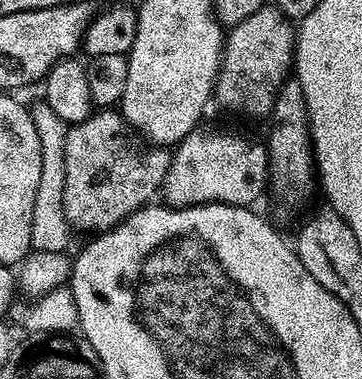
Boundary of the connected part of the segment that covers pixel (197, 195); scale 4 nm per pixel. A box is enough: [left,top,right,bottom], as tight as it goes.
[160,126,270,208]

